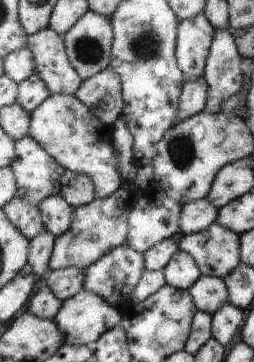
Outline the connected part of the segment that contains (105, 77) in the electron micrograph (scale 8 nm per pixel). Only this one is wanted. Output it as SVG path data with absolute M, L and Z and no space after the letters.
M111 67L84 81L75 94L89 105L105 126L115 127L122 116L123 82Z

